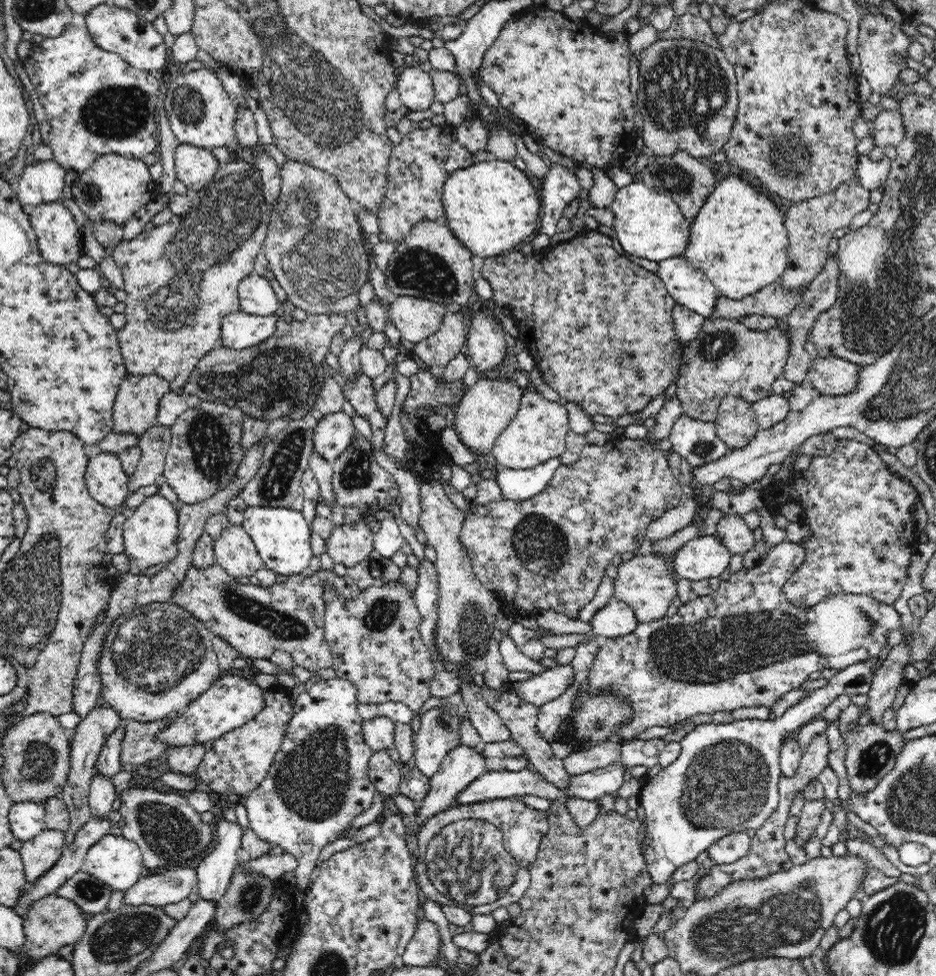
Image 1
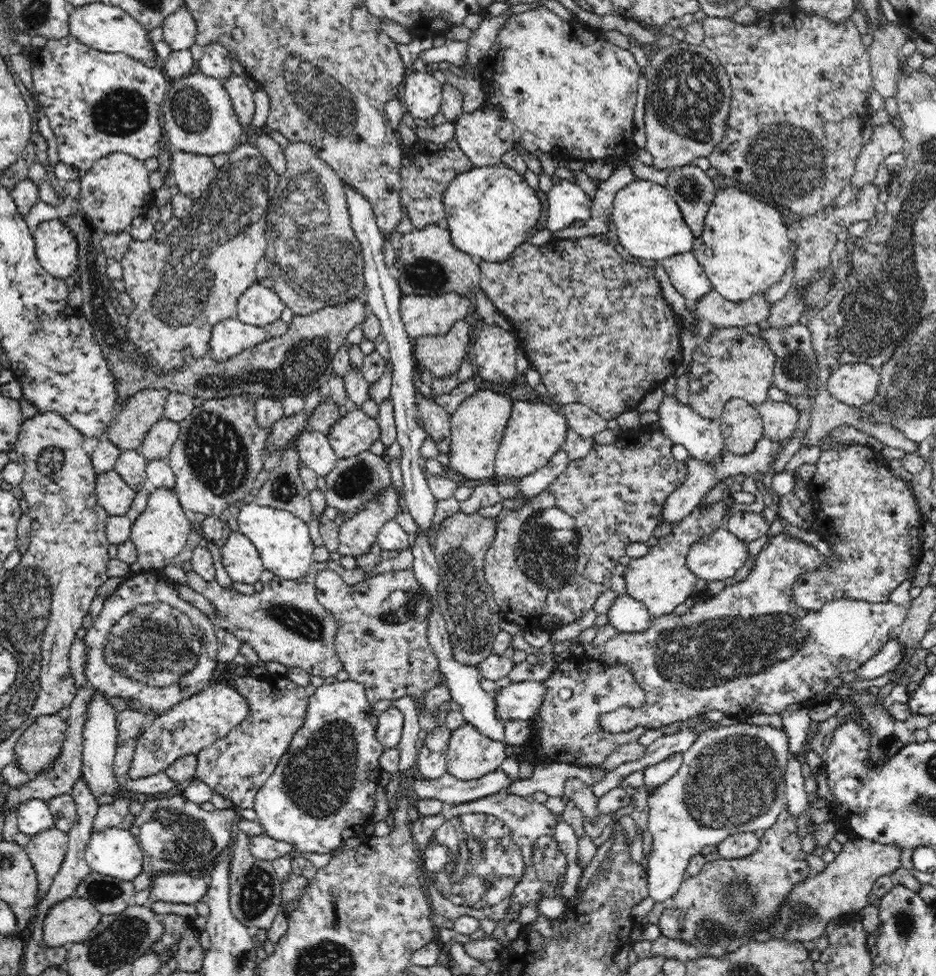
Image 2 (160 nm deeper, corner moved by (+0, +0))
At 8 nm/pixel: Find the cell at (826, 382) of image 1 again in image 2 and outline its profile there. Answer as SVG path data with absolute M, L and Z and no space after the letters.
M871 364L838 365L828 377L826 389L844 404L860 408L878 395L881 371Z

